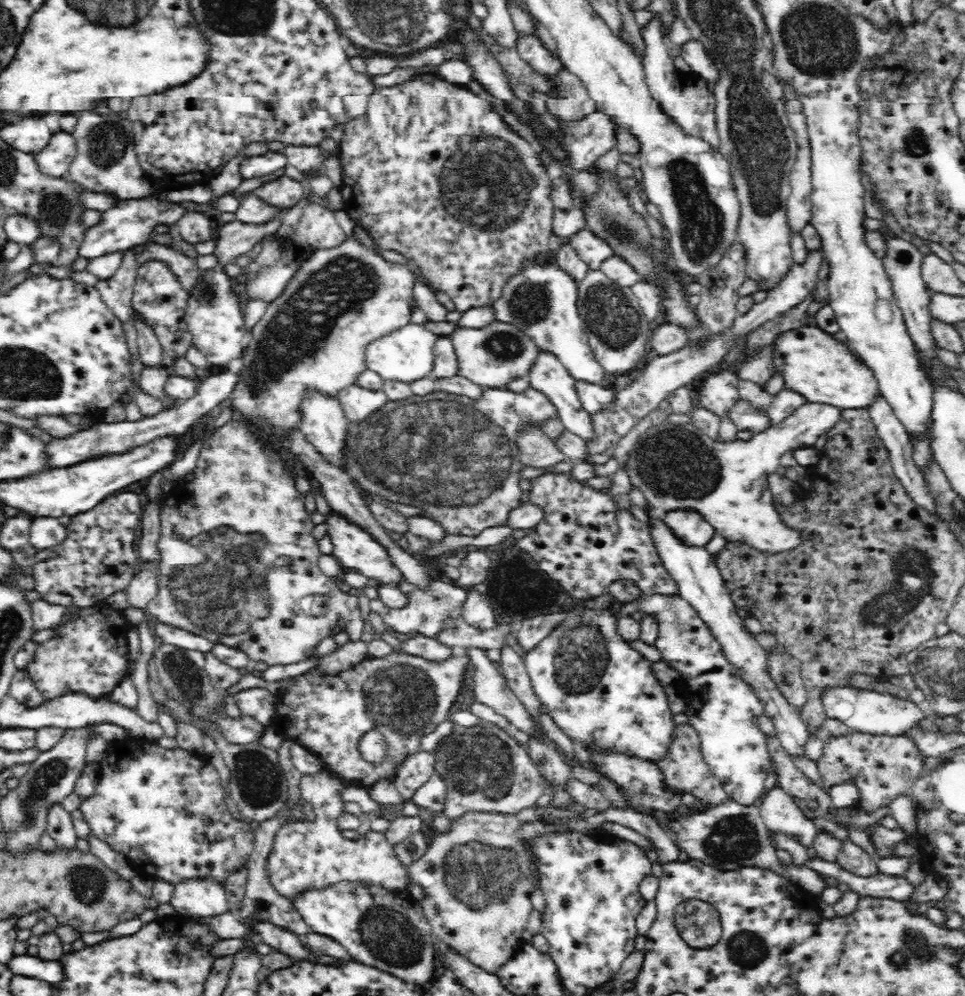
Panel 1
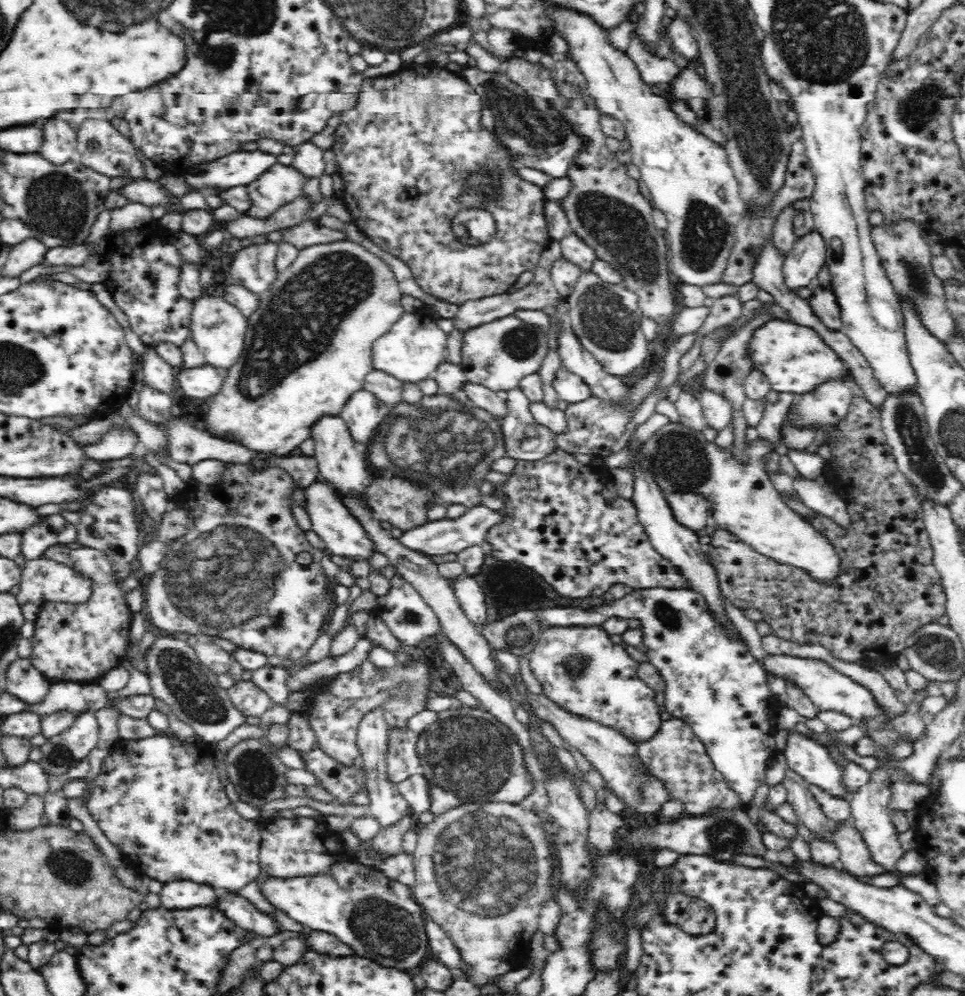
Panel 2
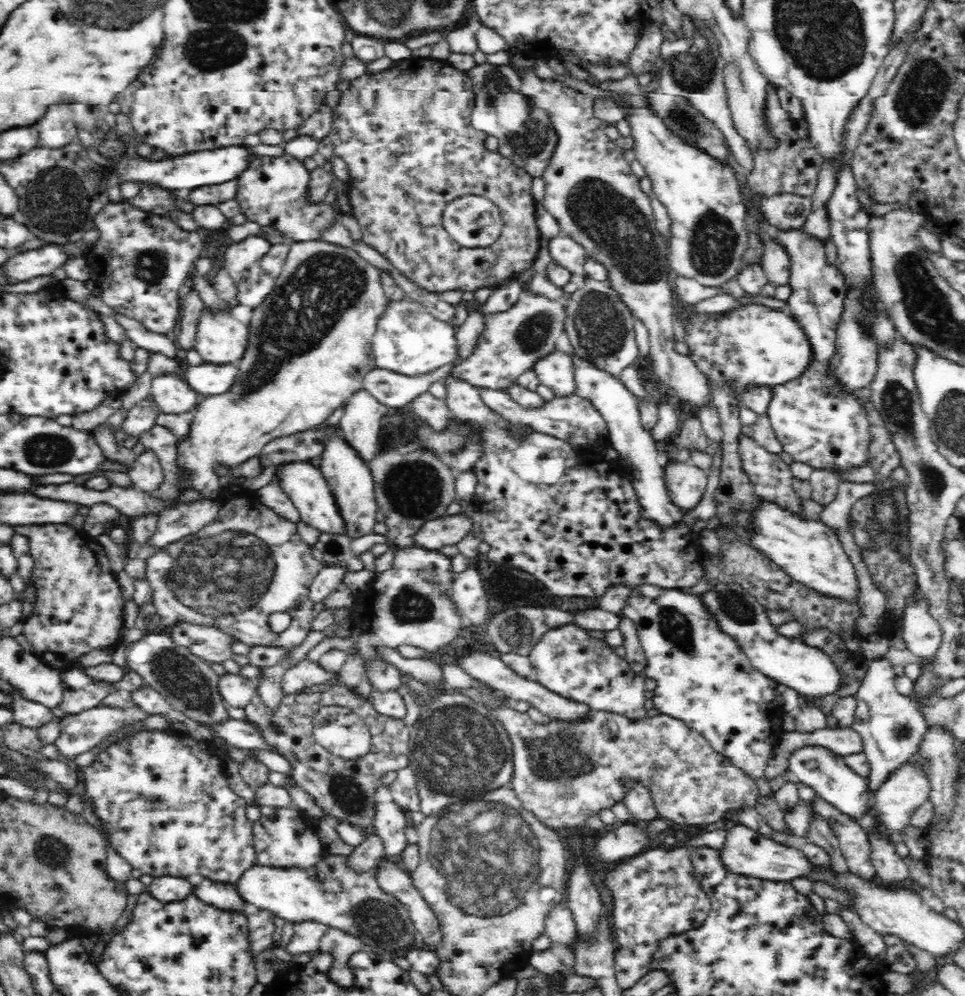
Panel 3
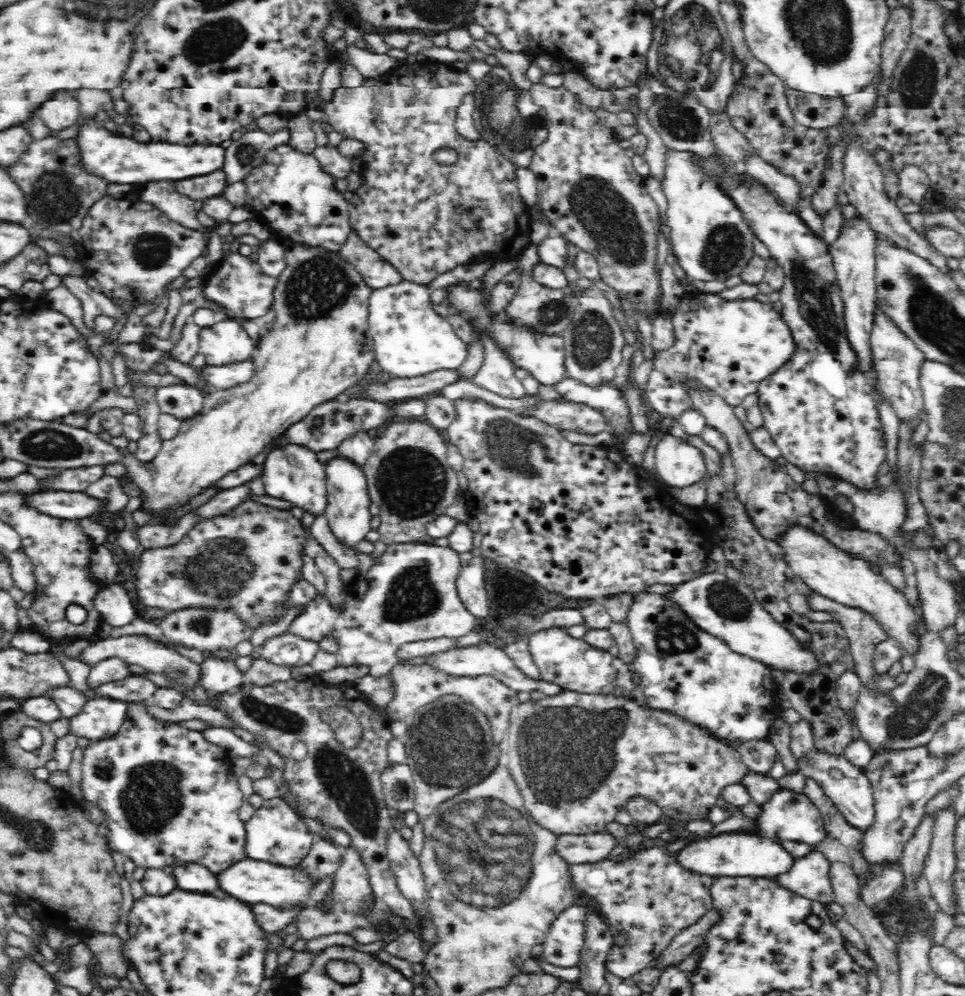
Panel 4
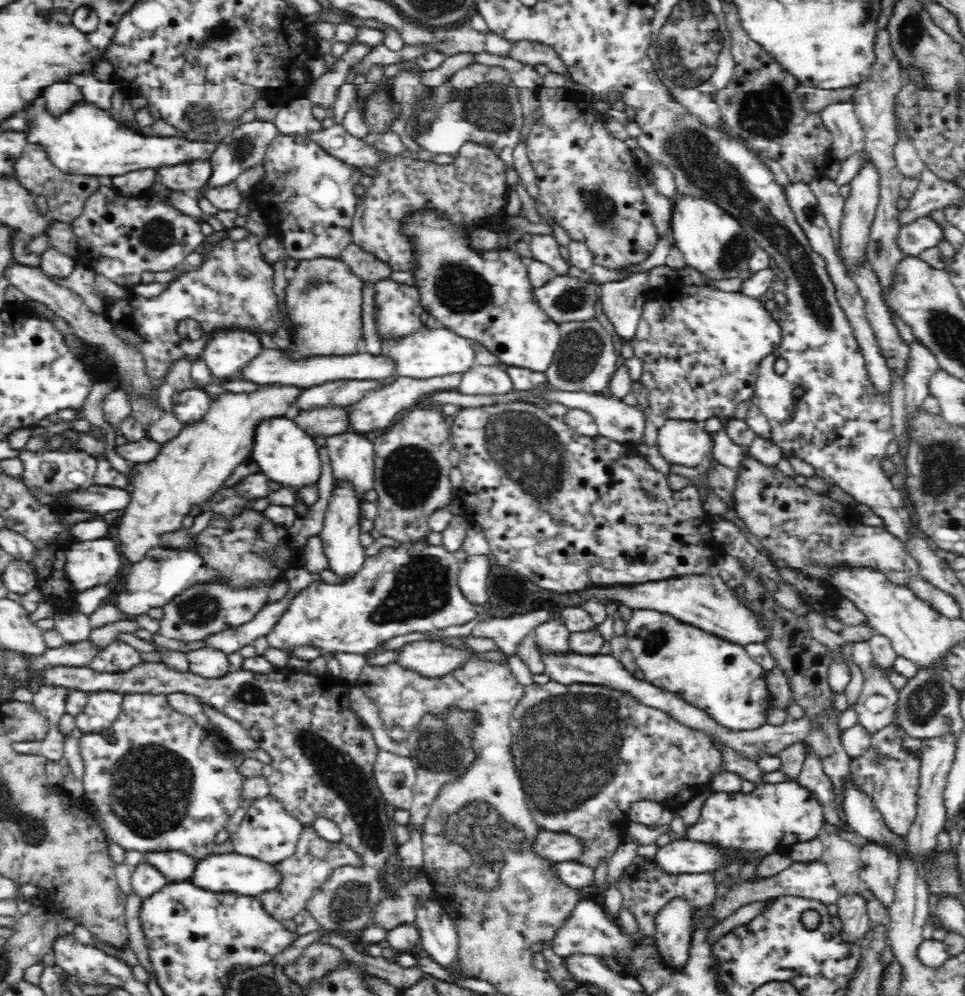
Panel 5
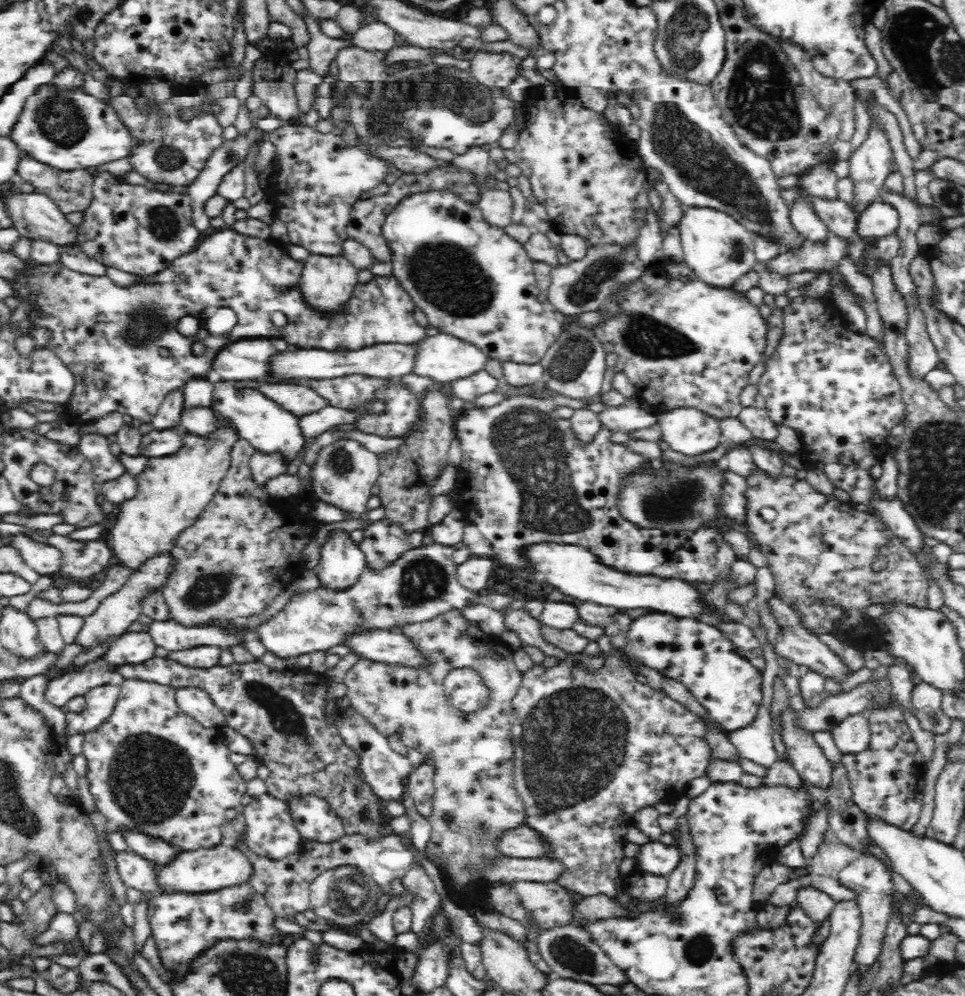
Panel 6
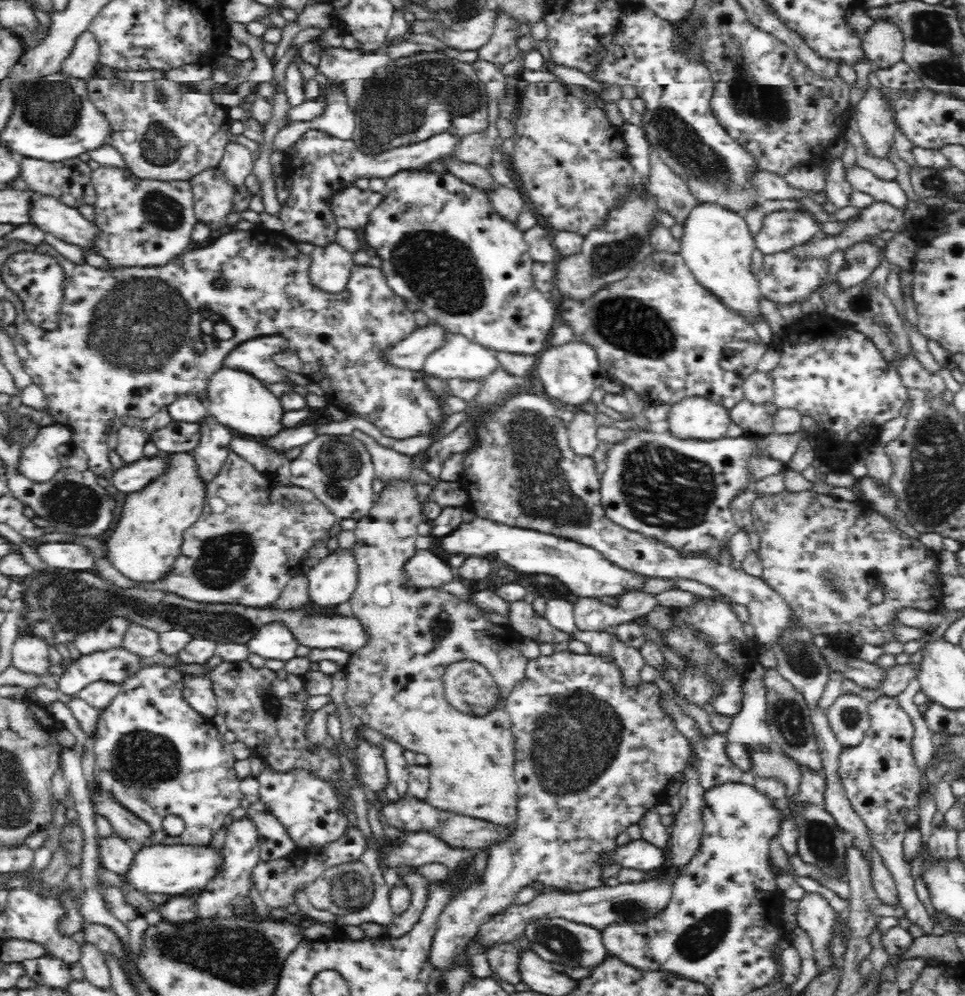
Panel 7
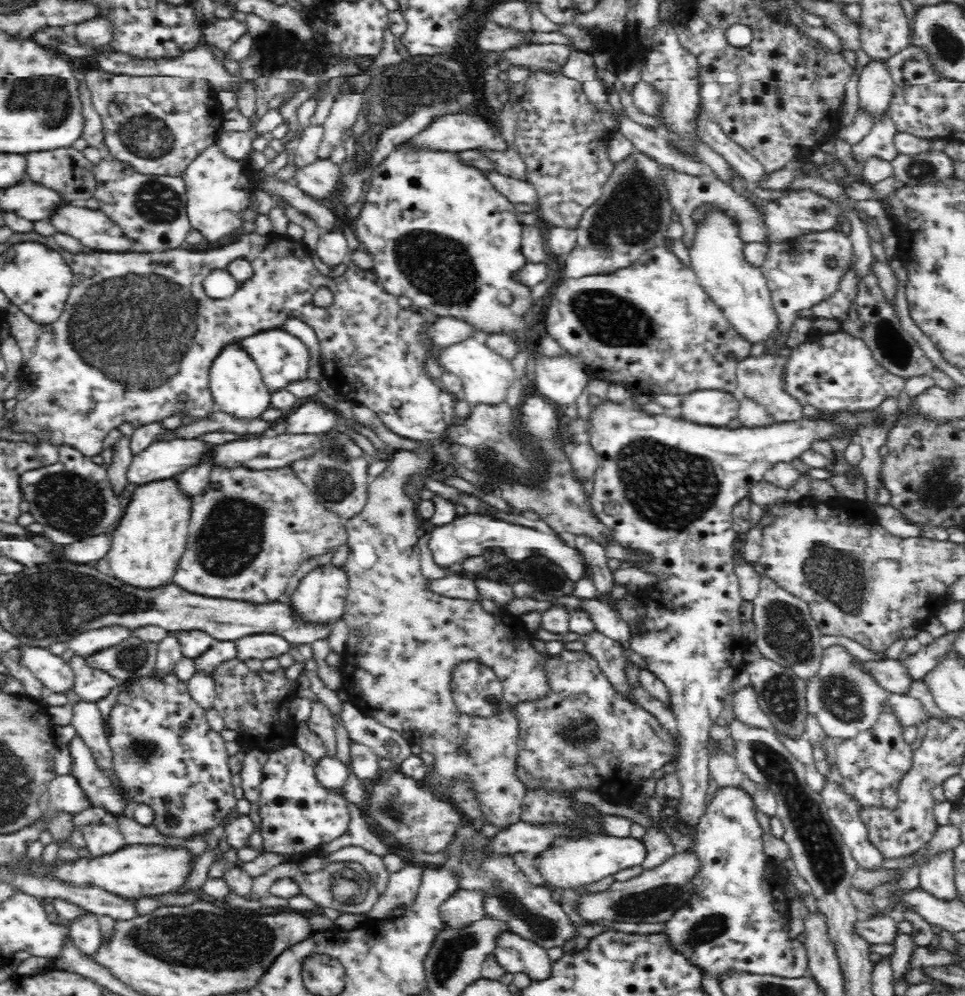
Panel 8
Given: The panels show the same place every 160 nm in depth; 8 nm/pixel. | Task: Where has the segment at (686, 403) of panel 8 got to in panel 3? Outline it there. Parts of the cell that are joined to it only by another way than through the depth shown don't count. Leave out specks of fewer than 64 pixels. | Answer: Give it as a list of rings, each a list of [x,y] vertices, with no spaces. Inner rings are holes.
[[[688,455],[678,460],[668,459],[664,466],[665,486],[669,498],[684,513],[703,499],[709,478],[708,471],[694,466]]]

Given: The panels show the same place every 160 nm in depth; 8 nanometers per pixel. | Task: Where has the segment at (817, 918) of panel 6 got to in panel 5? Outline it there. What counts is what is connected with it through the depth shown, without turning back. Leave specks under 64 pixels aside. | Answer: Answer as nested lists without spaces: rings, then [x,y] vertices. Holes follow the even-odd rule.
[[[817,860],[806,863],[795,862],[778,874],[766,877],[762,882],[746,882],[746,884],[736,886],[726,894],[725,898],[714,901],[714,910],[708,912],[708,920],[706,921],[710,921],[708,925],[719,924],[743,905],[756,901],[767,902],[769,899],[778,898],[778,896],[782,895],[796,895],[802,898],[814,899],[828,906],[835,904],[841,894],[834,888],[829,870],[823,864],[820,864]]]

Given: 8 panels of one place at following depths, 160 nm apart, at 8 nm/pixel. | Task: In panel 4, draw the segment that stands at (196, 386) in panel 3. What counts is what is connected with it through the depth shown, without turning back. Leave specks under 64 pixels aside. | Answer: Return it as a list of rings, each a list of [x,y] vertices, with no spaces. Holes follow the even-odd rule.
[[[252,358],[240,363],[224,366],[204,366],[202,377],[206,379],[207,390],[226,390],[244,382],[250,382],[256,376],[256,364]]]

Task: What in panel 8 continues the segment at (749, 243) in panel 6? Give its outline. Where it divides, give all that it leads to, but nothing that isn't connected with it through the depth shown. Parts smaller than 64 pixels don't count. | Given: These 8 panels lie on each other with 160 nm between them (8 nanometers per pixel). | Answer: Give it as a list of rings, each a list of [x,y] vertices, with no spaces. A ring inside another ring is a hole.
[[[723,211],[712,212],[696,226],[696,244],[690,248],[690,265],[698,282],[719,306],[723,316],[750,344],[762,344],[779,330],[779,318],[772,302],[768,281],[760,267],[752,267],[743,257],[743,240]]]

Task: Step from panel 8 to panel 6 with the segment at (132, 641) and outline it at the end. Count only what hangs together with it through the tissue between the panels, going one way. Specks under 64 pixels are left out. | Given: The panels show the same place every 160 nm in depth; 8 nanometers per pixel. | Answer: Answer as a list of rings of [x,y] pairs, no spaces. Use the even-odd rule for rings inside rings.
[[[99,656],[66,674],[50,679],[46,688],[46,699],[58,707],[65,704],[75,696],[84,696],[88,690],[95,686],[108,684],[118,674],[120,665],[115,665]]]

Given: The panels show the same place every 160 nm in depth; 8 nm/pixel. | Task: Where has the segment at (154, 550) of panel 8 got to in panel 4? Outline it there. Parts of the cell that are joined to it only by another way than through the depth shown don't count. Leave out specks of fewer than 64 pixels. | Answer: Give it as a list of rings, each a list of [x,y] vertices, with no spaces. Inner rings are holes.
[[[288,246],[286,268],[278,276],[278,286],[274,289],[274,310],[278,316],[274,320],[274,330],[262,338],[260,352],[254,356],[258,358],[256,376],[250,382],[226,390],[207,390],[202,410],[192,418],[181,421],[178,434],[162,441],[160,450],[150,462],[140,462],[126,450],[121,464],[128,470],[129,480],[140,491],[140,509],[152,516],[147,525],[174,522],[174,510],[213,487],[226,474],[250,463],[268,444],[284,434],[291,424],[306,416],[314,405],[336,399],[340,393],[358,384],[366,372],[376,366],[368,322],[371,289],[363,283],[354,266],[340,258],[337,252],[328,252],[316,246]]]

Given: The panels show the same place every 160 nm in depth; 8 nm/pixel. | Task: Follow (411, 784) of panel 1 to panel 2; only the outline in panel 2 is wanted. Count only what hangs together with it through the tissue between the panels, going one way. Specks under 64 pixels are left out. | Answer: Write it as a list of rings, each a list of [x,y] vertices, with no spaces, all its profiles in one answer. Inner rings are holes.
[[[410,727],[387,728],[386,741],[386,778],[396,784],[420,771],[417,752],[418,734]]]

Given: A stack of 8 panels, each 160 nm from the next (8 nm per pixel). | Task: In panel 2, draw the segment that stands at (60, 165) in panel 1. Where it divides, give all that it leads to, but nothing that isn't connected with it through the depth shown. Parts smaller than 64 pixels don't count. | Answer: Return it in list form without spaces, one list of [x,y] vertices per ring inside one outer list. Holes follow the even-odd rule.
[[[50,116],[44,122],[42,131],[43,141],[38,151],[48,161],[60,164],[70,159],[80,160],[80,153],[77,151],[77,134],[66,121],[60,120],[58,116]]]

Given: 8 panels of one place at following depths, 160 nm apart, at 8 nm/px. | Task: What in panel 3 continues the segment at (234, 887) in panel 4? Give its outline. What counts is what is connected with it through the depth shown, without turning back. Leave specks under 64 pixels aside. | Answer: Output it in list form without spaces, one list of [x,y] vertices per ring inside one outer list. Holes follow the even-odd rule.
[[[327,854],[310,868],[280,868],[274,866],[252,865],[237,878],[235,890],[246,904],[254,904],[276,916],[280,916],[290,922],[312,920],[324,923],[330,927],[336,927],[352,935],[358,935],[365,943],[366,949],[382,952],[385,956],[399,956],[404,958],[404,952],[414,947],[415,932],[411,925],[408,910],[399,904],[396,898],[382,892],[379,889],[375,871],[362,872],[350,870],[345,863],[344,855]]]

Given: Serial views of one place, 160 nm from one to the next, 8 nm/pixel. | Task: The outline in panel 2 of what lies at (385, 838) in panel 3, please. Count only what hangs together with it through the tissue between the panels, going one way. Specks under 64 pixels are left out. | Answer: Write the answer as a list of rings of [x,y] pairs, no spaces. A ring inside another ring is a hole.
[[[378,705],[369,710],[360,719],[358,730],[358,746],[361,748],[363,766],[366,767],[366,792],[368,792],[371,816],[381,828],[392,828],[404,816],[413,815],[406,799],[398,792],[394,783],[386,778],[386,720],[384,720],[384,705]]]

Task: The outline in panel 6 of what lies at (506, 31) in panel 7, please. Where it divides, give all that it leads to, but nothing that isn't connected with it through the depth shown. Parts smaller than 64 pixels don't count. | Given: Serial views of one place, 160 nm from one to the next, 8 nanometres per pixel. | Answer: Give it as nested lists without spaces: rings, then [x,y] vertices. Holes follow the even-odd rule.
[[[484,48],[478,51],[470,62],[470,73],[490,88],[503,90],[519,76],[520,60],[506,52],[490,52]]]

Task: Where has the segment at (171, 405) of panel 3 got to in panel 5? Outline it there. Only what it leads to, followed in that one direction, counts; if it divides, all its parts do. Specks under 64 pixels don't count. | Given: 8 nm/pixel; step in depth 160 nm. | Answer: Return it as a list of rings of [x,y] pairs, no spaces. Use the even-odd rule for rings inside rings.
[[[193,386],[191,389],[184,390],[184,392],[174,394],[174,410],[172,413],[186,425],[196,424],[208,414],[211,400],[212,396]]]

